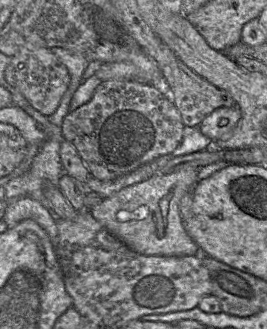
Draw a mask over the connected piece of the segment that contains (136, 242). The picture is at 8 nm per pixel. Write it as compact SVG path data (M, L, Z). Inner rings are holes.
M183 167L180 170L165 174L154 175L150 179L125 187L101 203L93 207L91 215L128 248L145 256L195 256L200 255L199 246L187 234L180 214L182 197L193 189L198 182L200 167Z

